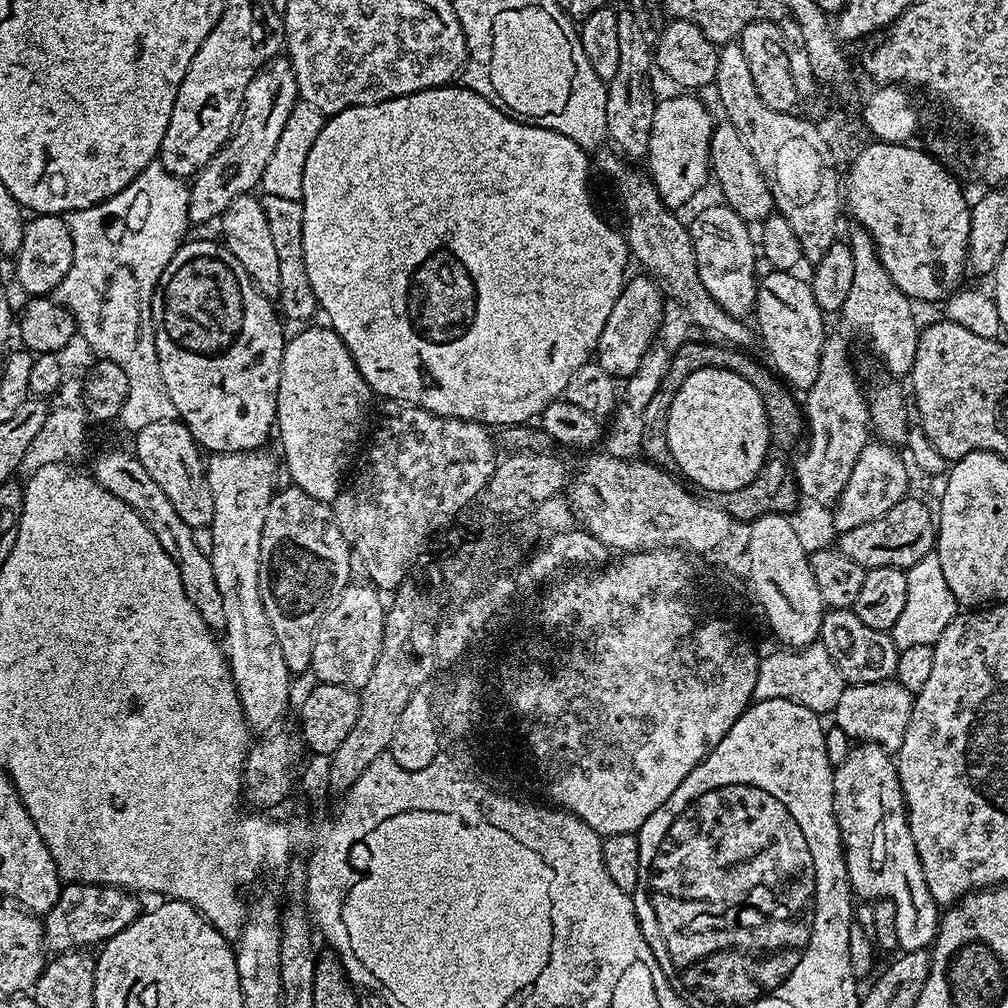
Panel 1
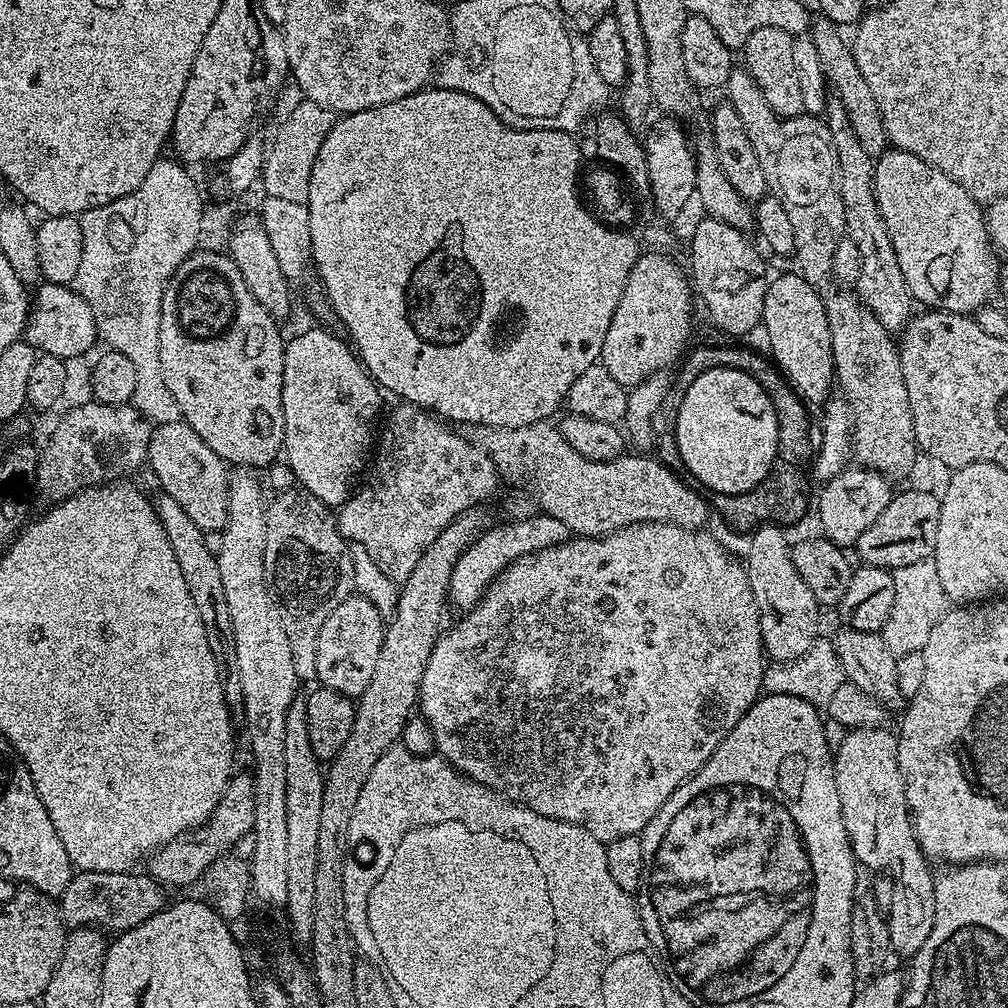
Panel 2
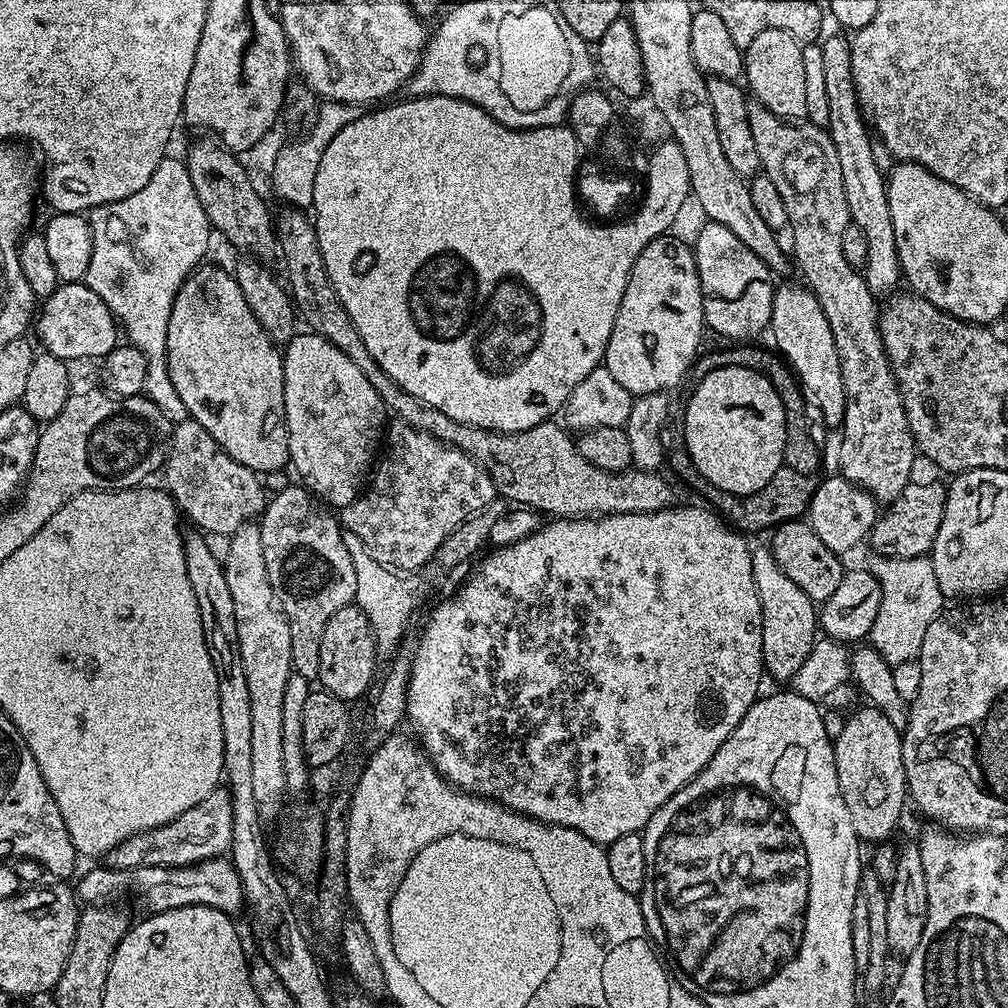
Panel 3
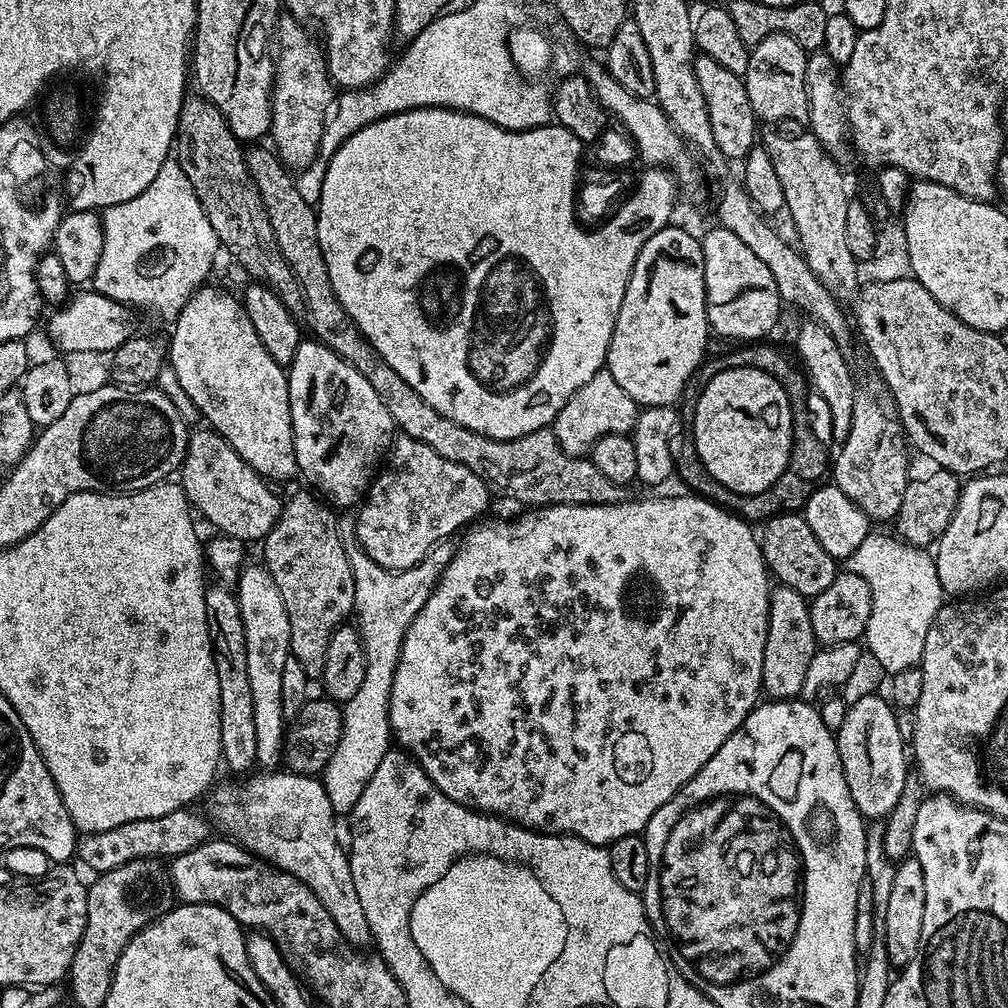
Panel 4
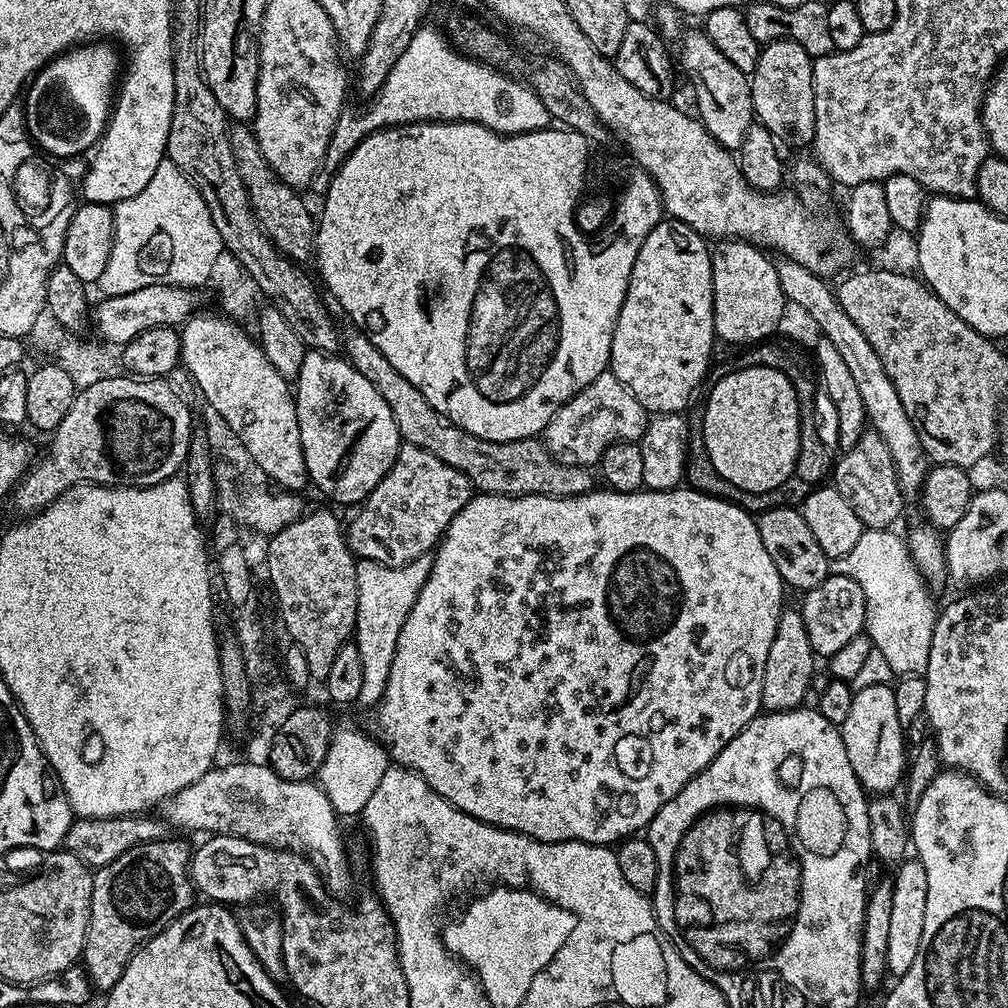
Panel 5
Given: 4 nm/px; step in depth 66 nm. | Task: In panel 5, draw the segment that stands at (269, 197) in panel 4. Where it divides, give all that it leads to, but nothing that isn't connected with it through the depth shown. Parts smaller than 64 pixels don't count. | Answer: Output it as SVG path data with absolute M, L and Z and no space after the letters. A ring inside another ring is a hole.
M236 122L231 125L228 137L234 150L236 165L240 171L242 182L248 191L252 209L260 229L272 239L273 244L280 249L283 255L293 262L304 262L313 255L316 247L317 221L314 212L308 209L308 204L303 200L301 193L292 185L282 182L274 174L270 162L262 154L262 146L258 146L255 131L247 123ZM348 326L342 332L342 352L349 364L390 406L390 414L394 414L394 422L400 431L400 438L404 444L413 444L430 454L434 458L442 458L446 466L454 466L454 470L462 470L466 478L472 483L473 489L480 492L493 492L499 496L577 496L583 492L593 491L592 476L585 465L566 466L560 464L550 454L543 439L511 440L510 442L490 442L462 430L454 422L447 420L413 384L406 382L394 366L390 366L386 354L370 342L367 334L358 327Z

